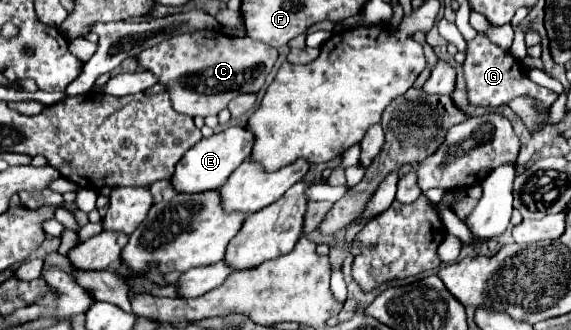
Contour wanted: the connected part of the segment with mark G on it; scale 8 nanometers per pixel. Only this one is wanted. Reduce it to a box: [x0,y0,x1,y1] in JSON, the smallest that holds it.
[463,33,555,113]

